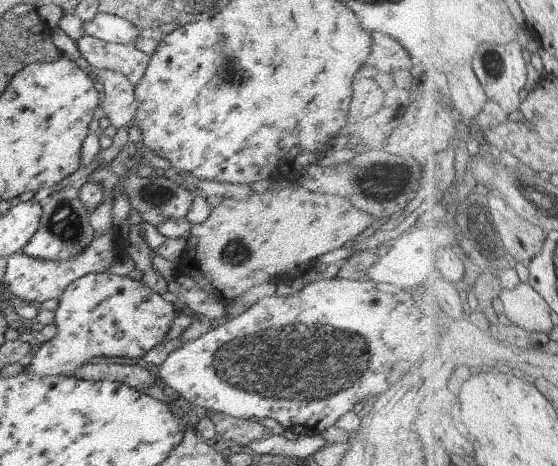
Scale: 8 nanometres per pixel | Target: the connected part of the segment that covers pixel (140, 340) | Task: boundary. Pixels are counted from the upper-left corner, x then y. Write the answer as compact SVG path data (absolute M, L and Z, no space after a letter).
M108 272L83 275L62 290L52 321L56 335L36 351L25 372L71 376L97 357L141 359L165 341L170 325L179 314L169 296L162 298L141 280Z

